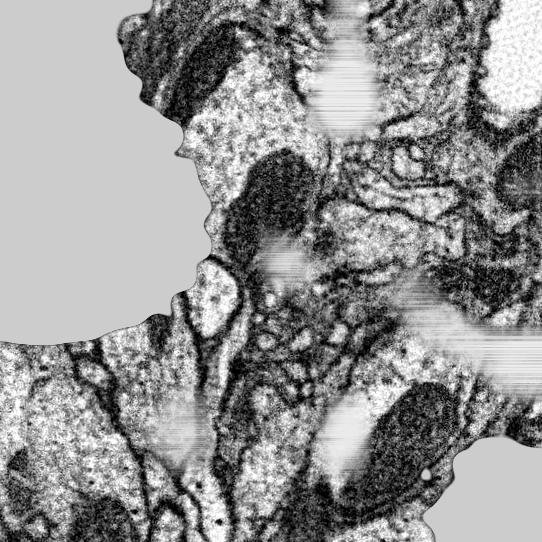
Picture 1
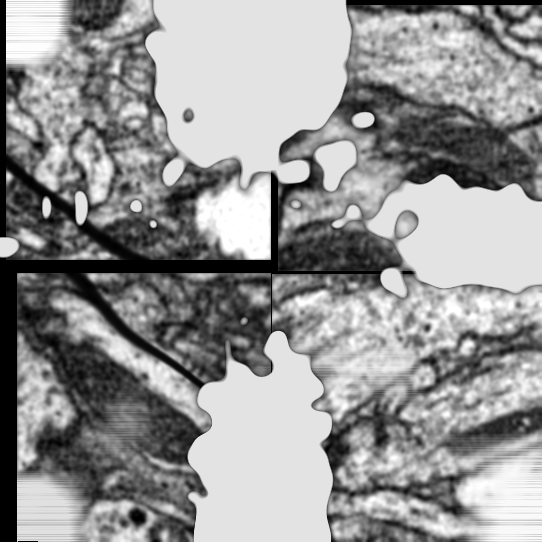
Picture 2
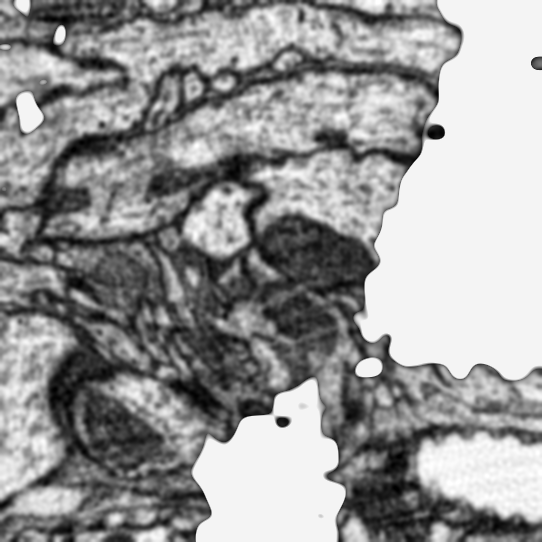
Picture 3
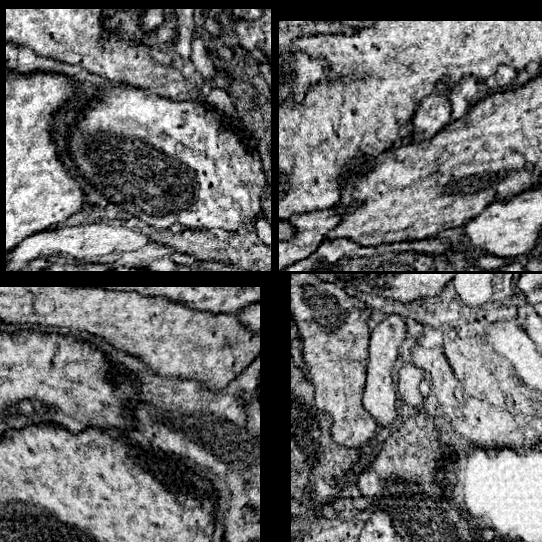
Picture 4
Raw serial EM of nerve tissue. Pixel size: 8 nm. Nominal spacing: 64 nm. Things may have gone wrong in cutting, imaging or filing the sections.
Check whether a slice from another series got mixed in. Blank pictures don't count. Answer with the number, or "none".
none

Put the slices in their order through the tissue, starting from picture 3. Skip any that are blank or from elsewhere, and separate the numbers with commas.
3, 4, 1, 2

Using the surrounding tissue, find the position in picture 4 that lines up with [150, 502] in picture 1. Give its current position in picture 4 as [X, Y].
[307, 214]

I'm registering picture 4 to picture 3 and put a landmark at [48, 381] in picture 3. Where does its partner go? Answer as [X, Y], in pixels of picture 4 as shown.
[64, 139]

